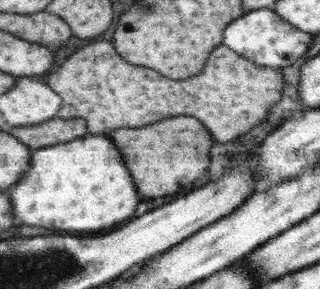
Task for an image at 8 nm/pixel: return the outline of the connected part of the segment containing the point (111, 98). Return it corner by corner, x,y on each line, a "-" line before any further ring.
98,38
97,42
83,46
51,72
47,85
63,97
63,105
56,117
83,117
89,136
121,127
145,127
175,115
193,115
209,129
215,141
225,143
247,133
267,117
269,109
282,98
284,81
278,69
239,57
225,45
209,55
205,69
199,75
185,81
173,81
153,69
125,63
109,41

